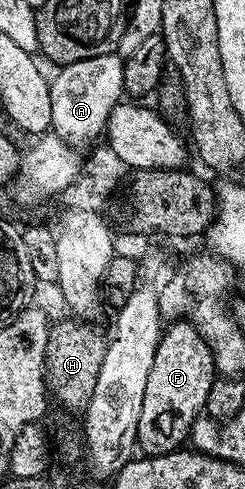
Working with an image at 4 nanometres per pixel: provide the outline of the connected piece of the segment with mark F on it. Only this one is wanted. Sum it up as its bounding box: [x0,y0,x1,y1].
[137,322,215,456]

